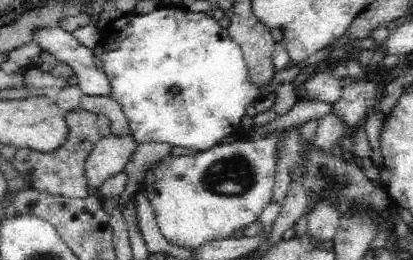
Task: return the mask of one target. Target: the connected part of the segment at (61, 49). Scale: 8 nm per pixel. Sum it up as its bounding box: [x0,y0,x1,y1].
[32,27,112,97]

